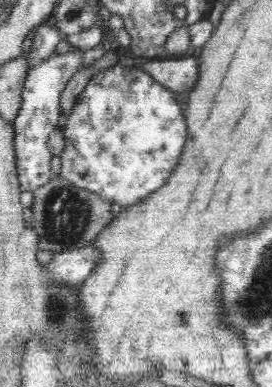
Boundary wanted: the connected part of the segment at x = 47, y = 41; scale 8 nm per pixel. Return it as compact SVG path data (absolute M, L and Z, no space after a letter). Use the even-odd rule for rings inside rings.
M50 19L36 27L31 50L23 52L28 64L31 64L31 68L33 65L41 64L41 62L55 55L55 48L62 38L63 36L58 28L51 25Z

